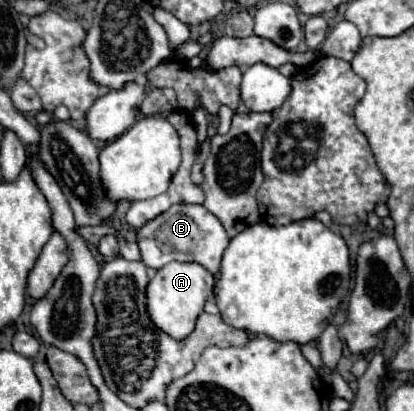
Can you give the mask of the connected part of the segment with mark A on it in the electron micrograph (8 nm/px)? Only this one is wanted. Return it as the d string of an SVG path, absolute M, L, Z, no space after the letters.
M170 262L168 266L160 268L156 276L148 282L148 314L152 322L166 334L172 334L172 338L186 338L194 330L194 322L204 310L204 302L212 294L212 288L214 276L208 270L204 270L204 266L196 262Z

